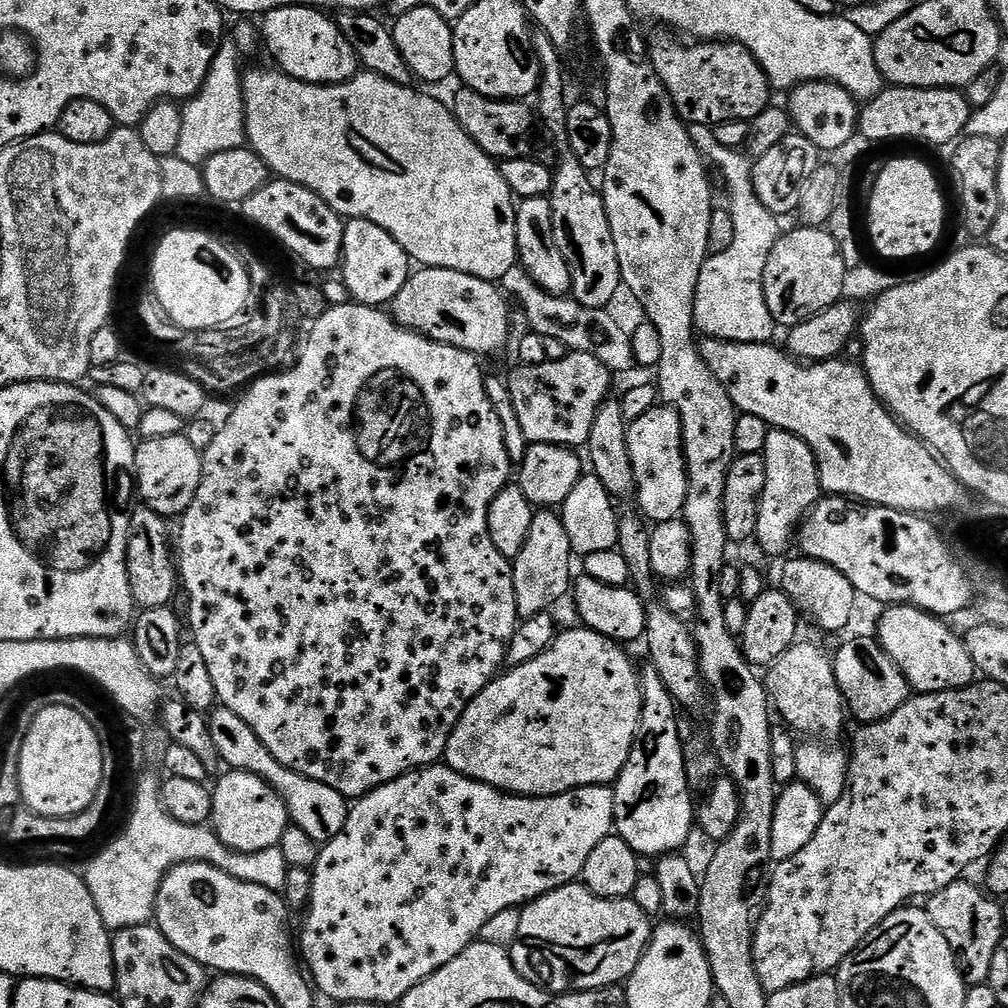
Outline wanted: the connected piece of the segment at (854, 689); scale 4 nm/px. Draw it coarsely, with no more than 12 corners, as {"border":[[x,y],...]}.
{"border":[[845,639],[834,674],[861,725],[910,699],[879,639]]}

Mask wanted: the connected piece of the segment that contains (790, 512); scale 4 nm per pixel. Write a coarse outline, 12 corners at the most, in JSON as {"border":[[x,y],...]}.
{"border":[[769,428],[754,540],[780,556],[822,498],[810,446]]}

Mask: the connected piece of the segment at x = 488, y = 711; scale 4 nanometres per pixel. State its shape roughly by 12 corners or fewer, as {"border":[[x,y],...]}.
{"border":[[563,629],[497,675],[449,768],[514,796],[620,777],[642,710],[617,641]]}

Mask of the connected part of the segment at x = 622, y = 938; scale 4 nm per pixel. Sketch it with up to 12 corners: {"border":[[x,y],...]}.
{"border":[[573,882],[523,905],[512,965],[553,994],[627,981],[654,924]]}

